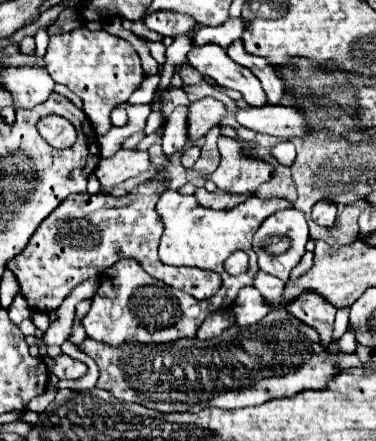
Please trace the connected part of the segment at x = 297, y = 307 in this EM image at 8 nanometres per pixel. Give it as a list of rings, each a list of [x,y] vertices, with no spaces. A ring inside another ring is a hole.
[[[307,290],[305,294],[301,294],[301,298],[295,298],[287,306],[287,310],[293,316],[297,316],[301,322],[305,322],[307,326],[313,326],[321,334],[323,346],[327,346],[331,342],[333,320],[335,320],[337,308],[331,302],[325,302],[323,296]]]

